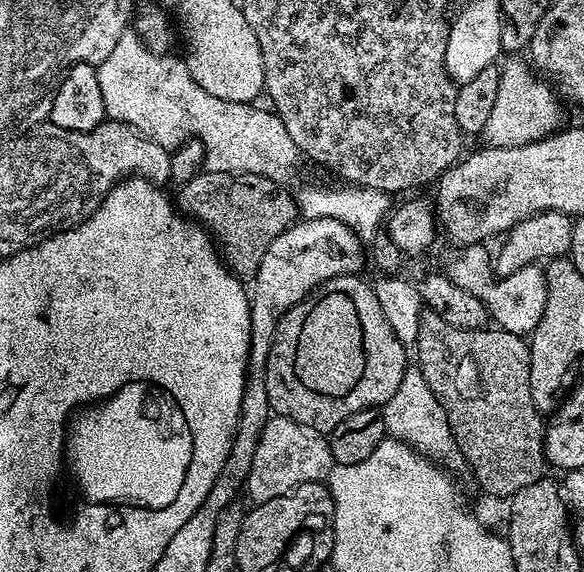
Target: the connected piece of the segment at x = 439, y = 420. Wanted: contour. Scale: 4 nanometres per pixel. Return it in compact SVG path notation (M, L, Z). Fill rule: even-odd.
M411 366L406 369L395 396L391 396L391 400L385 402L383 413L385 432L388 437L398 438L401 442L408 443L418 453L437 459L442 463L458 459L460 450L451 432L446 410L439 404L435 394L431 392L420 367Z

